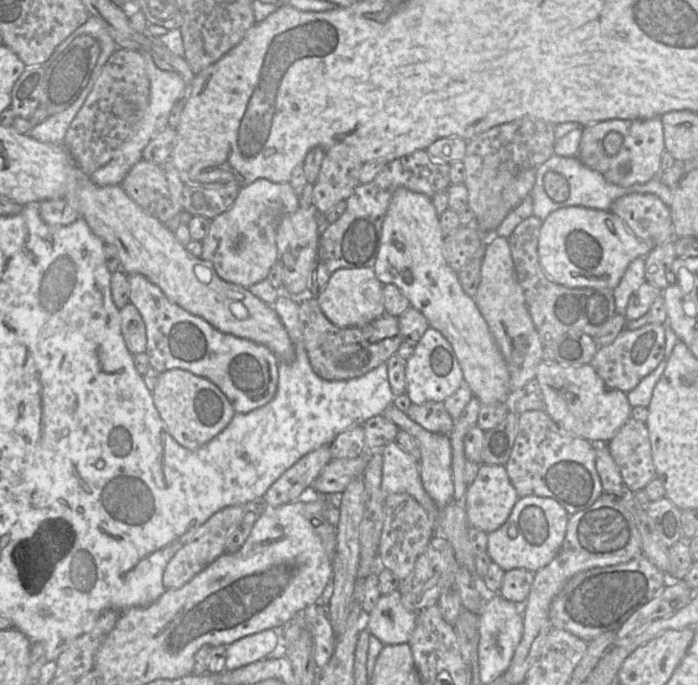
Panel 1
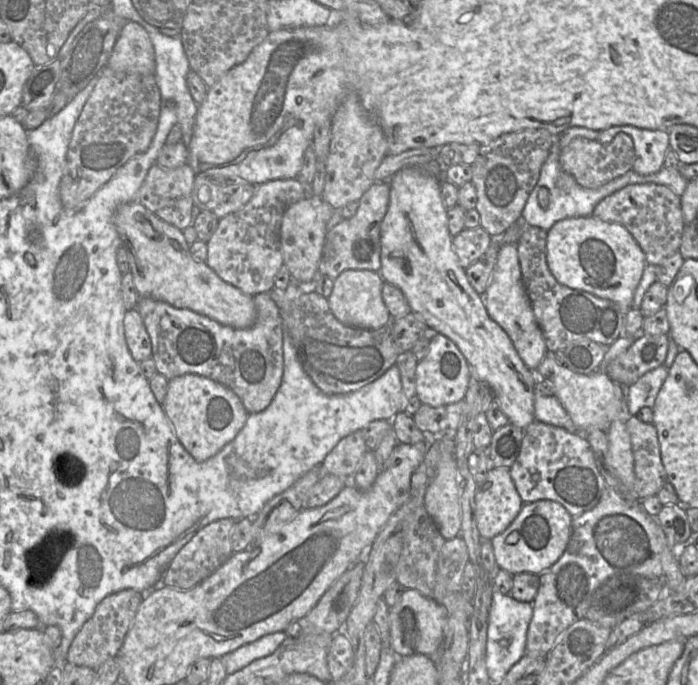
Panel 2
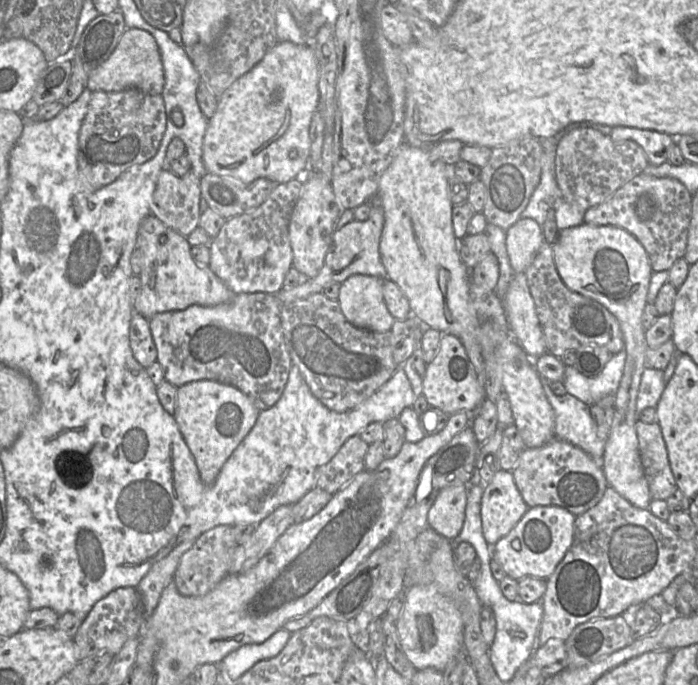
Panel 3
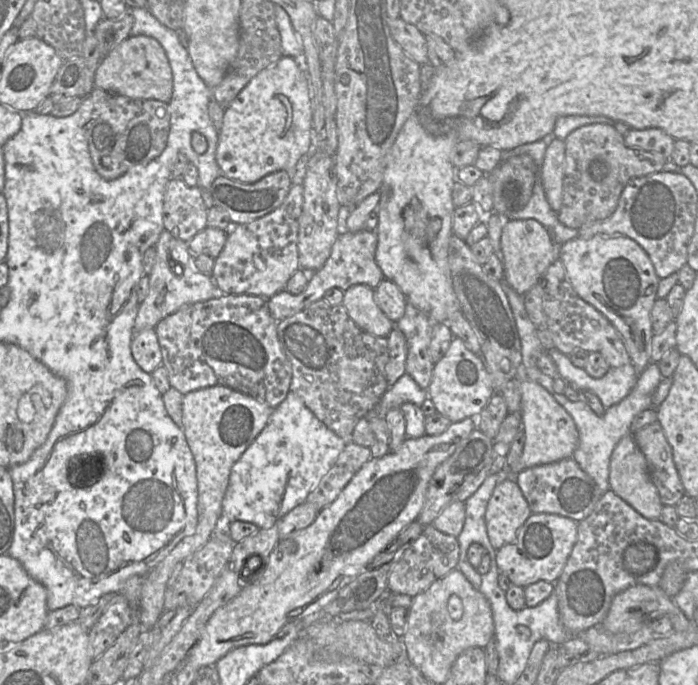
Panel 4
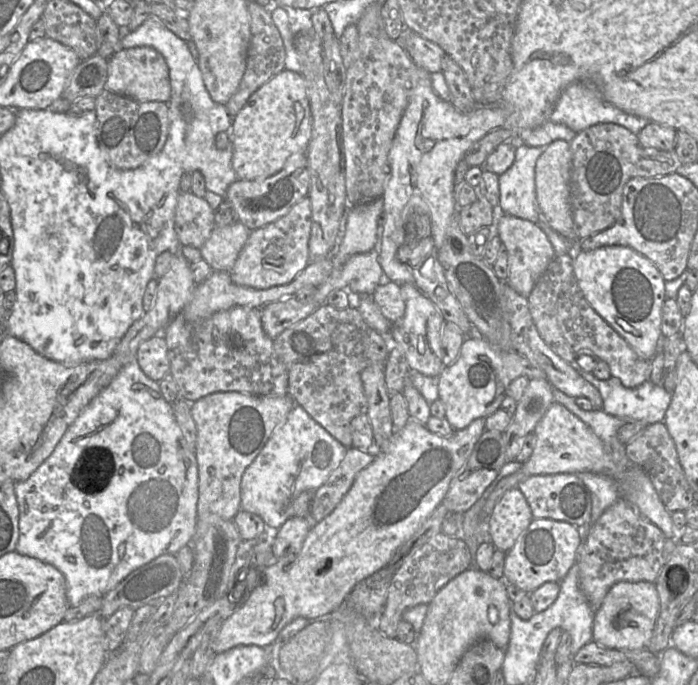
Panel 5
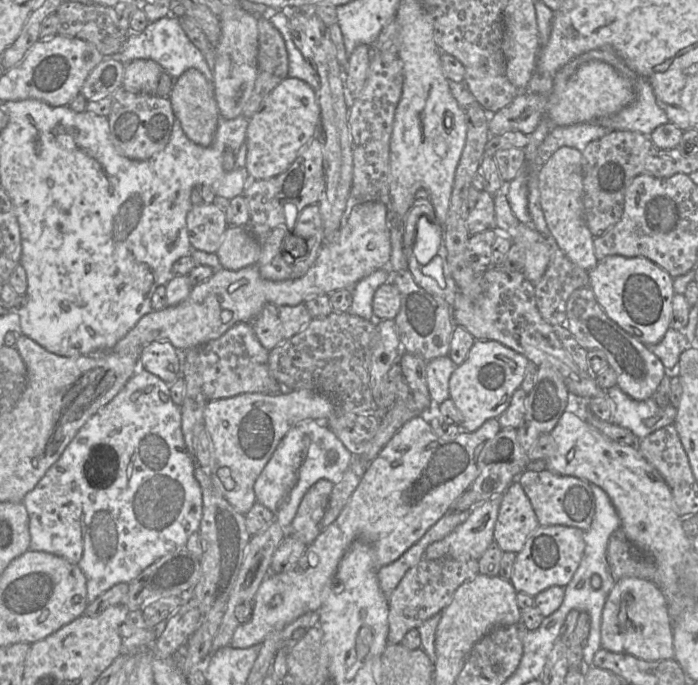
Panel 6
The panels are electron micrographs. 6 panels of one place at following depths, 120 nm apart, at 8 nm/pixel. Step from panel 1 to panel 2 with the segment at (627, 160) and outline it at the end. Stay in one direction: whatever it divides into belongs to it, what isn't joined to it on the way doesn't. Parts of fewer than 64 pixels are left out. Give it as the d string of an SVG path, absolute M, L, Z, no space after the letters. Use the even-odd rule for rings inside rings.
M616 125L599 131L598 141L608 144L618 133L632 137L635 161L632 170L641 175L654 174L664 167L664 159L670 149L668 130L650 130L631 125Z

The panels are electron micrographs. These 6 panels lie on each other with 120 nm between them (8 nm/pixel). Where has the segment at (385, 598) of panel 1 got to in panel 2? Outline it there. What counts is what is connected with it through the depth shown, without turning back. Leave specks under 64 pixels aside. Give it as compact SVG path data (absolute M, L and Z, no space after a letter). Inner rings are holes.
M405 589L398 602L389 607L390 648L398 657L423 654L436 655L443 643L448 610L442 604L415 589Z

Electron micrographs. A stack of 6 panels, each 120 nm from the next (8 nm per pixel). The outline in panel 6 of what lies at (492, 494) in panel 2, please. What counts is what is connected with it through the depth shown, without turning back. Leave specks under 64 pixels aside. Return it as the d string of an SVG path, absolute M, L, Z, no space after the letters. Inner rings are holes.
M511 483L501 496L493 542L503 552L518 553L539 526L531 503L520 484Z

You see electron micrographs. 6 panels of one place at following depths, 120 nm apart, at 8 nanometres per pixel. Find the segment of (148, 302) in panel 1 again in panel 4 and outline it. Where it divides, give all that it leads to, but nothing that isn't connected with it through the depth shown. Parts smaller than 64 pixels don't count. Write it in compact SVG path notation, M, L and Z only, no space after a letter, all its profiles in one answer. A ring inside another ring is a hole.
M218 294L216 297L207 301L197 302L184 306L173 314L170 314L169 316L162 319L155 326L154 330L157 334L162 353L162 366L164 366L168 372L170 385L183 395L205 387L224 385L243 392L255 399L258 399L274 409L286 398L287 393L290 391L292 371L291 364L282 351L277 336L277 321L274 320L269 313L266 298L251 296L248 294Z

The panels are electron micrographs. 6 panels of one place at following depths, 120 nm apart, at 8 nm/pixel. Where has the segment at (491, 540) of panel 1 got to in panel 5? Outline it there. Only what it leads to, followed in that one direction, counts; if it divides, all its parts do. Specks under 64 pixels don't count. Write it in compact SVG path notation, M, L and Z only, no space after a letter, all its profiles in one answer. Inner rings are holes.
M534 518L526 530L506 552L504 580L530 594L542 584L560 582L576 562L576 550L583 541L583 532L575 525L548 518Z

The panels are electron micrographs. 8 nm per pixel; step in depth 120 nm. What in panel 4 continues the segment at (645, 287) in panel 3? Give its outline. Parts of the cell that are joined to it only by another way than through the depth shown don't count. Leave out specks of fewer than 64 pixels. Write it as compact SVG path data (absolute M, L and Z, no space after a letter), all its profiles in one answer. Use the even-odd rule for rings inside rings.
M613 234L571 239L559 245L558 257L578 296L601 312L615 327L639 375L651 363L654 336L651 310L658 299L660 280L648 254L631 238ZM632 433L623 436L612 451L609 463L609 486L641 516L648 520L659 520L663 505L658 490L650 478L646 459Z

